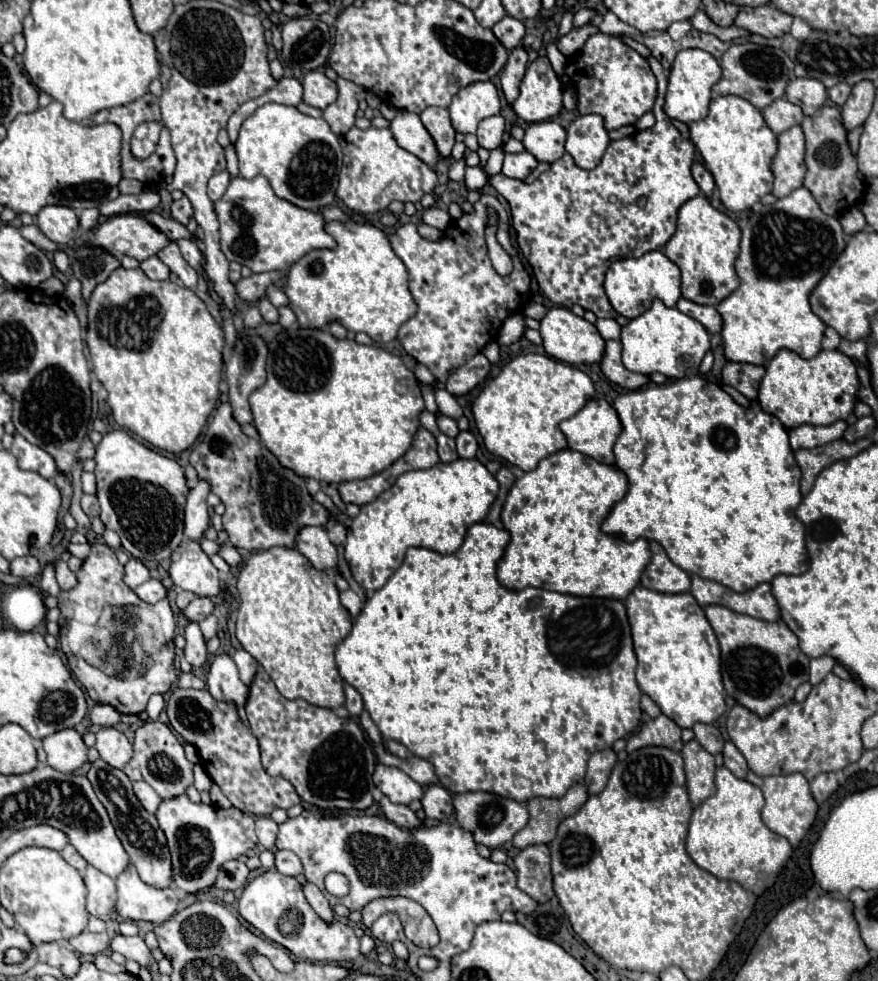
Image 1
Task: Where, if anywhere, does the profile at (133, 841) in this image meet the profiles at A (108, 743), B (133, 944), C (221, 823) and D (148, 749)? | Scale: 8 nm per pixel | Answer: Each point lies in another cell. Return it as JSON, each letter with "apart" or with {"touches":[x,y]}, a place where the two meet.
{"A":{"touches":[110,764]},"B":"apart","C":{"touches":[168,847]},"D":{"touches":[126,775]}}

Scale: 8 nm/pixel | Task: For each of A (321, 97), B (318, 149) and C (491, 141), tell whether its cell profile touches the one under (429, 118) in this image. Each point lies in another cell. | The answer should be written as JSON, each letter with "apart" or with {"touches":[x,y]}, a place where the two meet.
{"A":"apart","B":"apart","C":"apart"}

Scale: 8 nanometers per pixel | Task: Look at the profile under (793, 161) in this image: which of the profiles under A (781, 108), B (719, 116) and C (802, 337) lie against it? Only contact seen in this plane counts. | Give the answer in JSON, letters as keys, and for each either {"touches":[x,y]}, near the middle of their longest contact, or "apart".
{"A":{"touches":[787,128]},"B":{"touches":[770,164]},"C":{"touches":[790,193]}}

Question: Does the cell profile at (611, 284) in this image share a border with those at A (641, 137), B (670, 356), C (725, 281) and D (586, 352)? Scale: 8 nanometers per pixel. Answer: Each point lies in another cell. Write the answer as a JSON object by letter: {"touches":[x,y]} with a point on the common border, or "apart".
{"A":{"touches":[603,286]},"B":{"touches":[651,304]},"C":{"touches":[676,266]},"D":"apart"}

